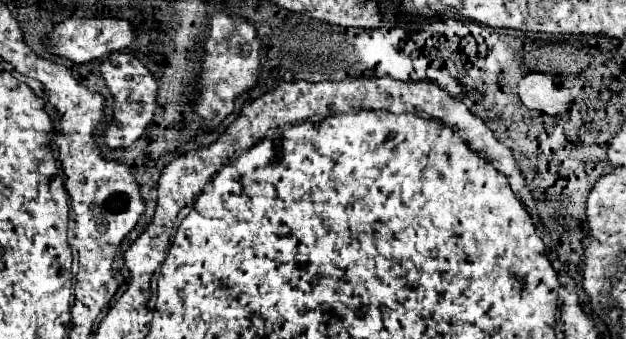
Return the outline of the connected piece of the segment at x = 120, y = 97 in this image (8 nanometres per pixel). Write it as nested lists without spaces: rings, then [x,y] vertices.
[[[110,53],[102,65],[100,65],[100,75],[106,81],[106,87],[110,89],[114,97],[112,105],[112,121],[104,129],[104,145],[108,149],[124,149],[130,147],[146,129],[150,123],[154,111],[156,111],[156,79],[152,73],[132,55],[128,53]]]

